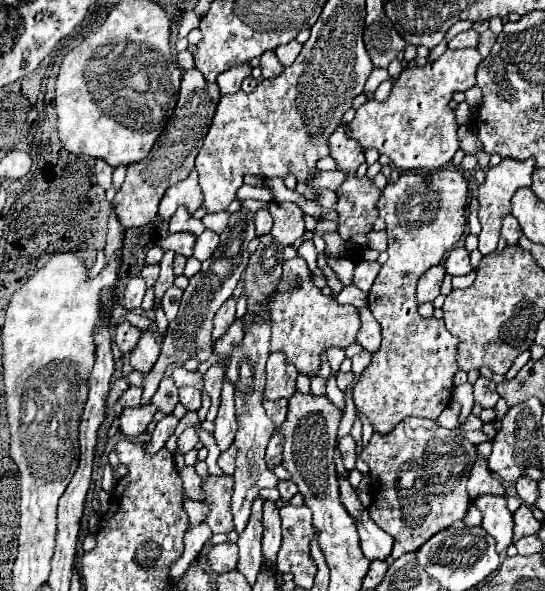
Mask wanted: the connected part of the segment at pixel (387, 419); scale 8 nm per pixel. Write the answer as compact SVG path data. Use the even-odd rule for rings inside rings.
M446 167L442 171L434 171L434 175L426 175L426 171L418 173L402 173L396 183L388 183L376 203L380 217L386 221L388 233L388 261L380 267L380 273L368 293L368 307L376 321L382 327L382 345L376 353L372 353L370 365L362 371L362 377L354 389L356 407L370 419L376 431L388 433L406 417L428 417L438 419L444 407L452 399L454 375L458 371L456 349L458 339L444 327L442 319L424 319L418 315L416 286L420 275L428 269L428 265L436 265L442 261L444 253L458 243L466 229L466 203L468 203L468 181L464 173L456 167Z

